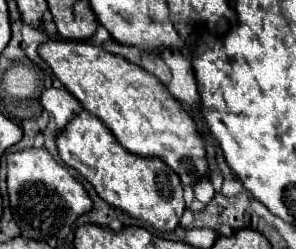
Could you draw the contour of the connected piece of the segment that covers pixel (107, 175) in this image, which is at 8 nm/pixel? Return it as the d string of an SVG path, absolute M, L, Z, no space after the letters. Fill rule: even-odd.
M85 109L75 113L65 129L57 133L55 143L63 163L77 169L111 207L119 207L131 217L137 217L161 231L173 231L179 225L185 201L177 173L173 173L173 169L169 169L169 165L159 157L149 159L125 151L99 117Z

